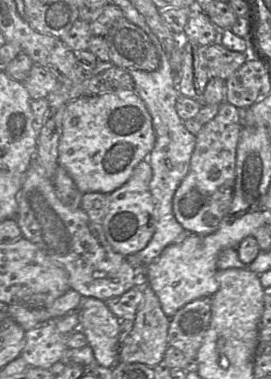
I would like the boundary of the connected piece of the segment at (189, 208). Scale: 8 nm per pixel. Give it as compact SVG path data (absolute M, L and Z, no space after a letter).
M224 101L218 114L196 135L189 171L173 196L174 216L188 233L200 236L214 233L229 212L235 188L236 154L241 129L242 111Z

